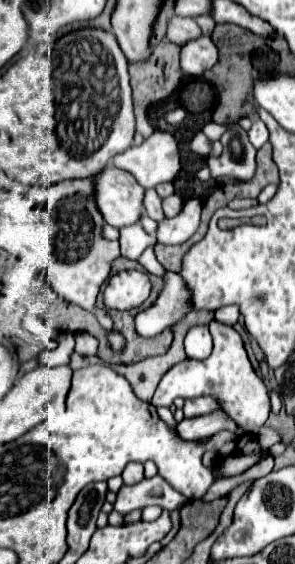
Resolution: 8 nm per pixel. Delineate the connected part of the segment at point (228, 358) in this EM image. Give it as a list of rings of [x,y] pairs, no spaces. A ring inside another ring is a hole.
[[[212,320],[208,324],[212,338],[214,338],[214,350],[210,358],[206,360],[182,360],[174,364],[164,378],[158,384],[158,390],[152,398],[154,406],[172,406],[176,398],[198,398],[198,396],[216,396],[216,400],[222,402],[222,408],[238,426],[244,428],[246,434],[256,436],[258,430],[264,426],[270,414],[270,396],[268,388],[262,382],[262,378],[254,372],[248,354],[244,350],[240,334],[226,324],[220,324]]]

